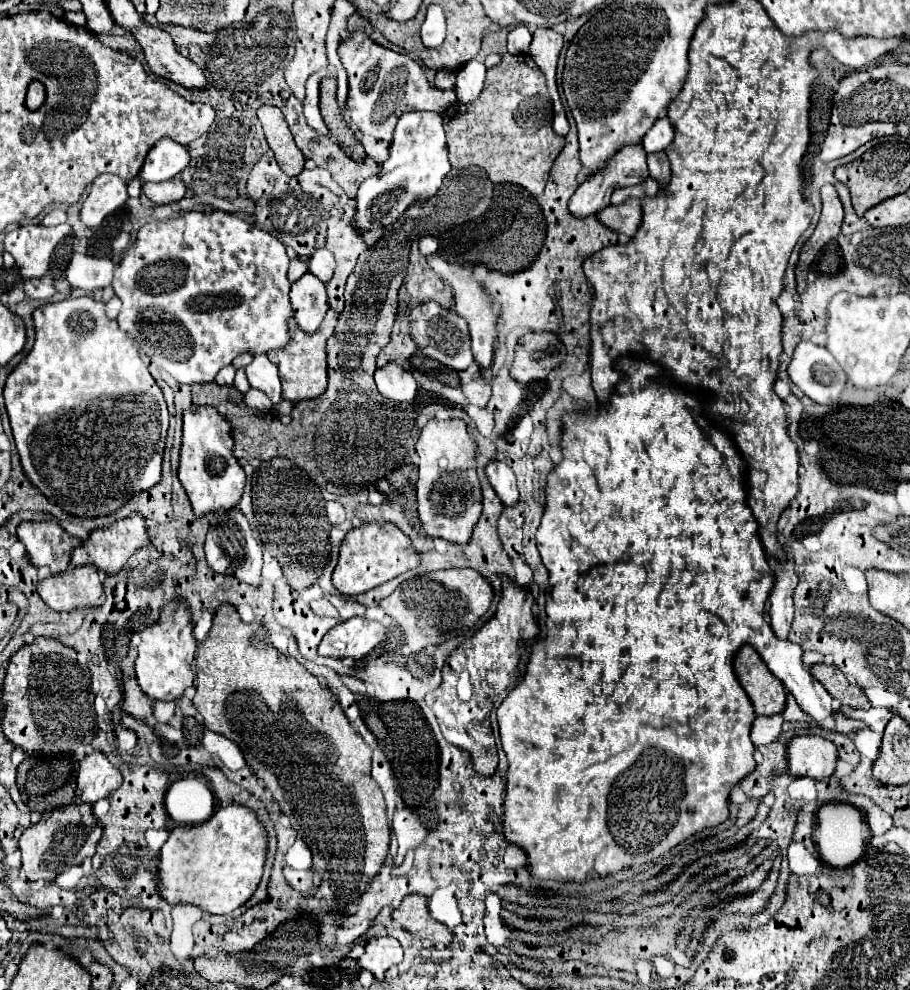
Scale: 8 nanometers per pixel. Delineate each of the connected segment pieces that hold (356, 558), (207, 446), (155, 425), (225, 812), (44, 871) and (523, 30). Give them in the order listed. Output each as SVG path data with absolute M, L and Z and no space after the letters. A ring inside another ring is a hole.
M367 522L361 528L353 528L347 532L341 550L339 550L339 564L333 572L333 584L341 594L361 594L375 586L381 586L395 576L417 568L419 552L413 548L411 540L393 524L383 522Z
M199 406L195 412L183 416L183 448L179 462L179 480L187 490L195 516L205 516L215 510L231 510L239 504L245 472L233 456L231 426L211 406Z
M89 296L39 306L33 312L35 342L5 380L5 408L27 480L71 516L97 518L125 506L133 494L161 482L169 412L161 388L139 358L135 342L105 316L105 304Z
M221 806L199 826L177 826L159 852L159 894L169 904L193 904L209 914L229 914L243 906L263 874L267 852L267 832L257 816L241 806Z
M83 802L45 812L39 824L27 828L19 840L25 878L29 882L55 880L55 876L63 872L63 868L79 866L85 858L91 858L95 854L99 838L101 838L101 826L97 818L91 814L91 806Z
M519 25L508 36L508 52L512 54L525 54L532 40L528 27ZM516 32L516 33L515 33Z

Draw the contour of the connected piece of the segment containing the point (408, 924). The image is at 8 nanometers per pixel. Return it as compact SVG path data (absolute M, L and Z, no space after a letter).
M409 894L407 898L403 898L401 906L393 910L391 918L395 922L399 922L407 932L419 936L419 938L427 938L433 944L443 944L449 946L453 940L451 930L433 920L429 910L427 910L427 898L419 896L419 894Z

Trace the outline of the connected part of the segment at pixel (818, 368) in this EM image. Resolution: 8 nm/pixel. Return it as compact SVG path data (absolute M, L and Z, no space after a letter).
M811 342L797 344L787 372L793 384L817 404L833 404L847 382L829 350Z

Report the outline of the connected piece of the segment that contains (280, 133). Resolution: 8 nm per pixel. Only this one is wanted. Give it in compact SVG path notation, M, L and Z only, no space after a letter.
M265 104L257 110L257 118L265 130L269 148L275 152L275 160L287 176L297 176L303 170L303 154L293 142L291 130L279 108Z

